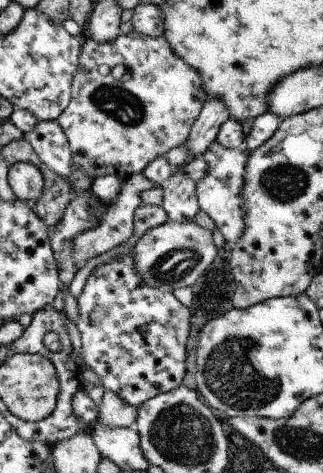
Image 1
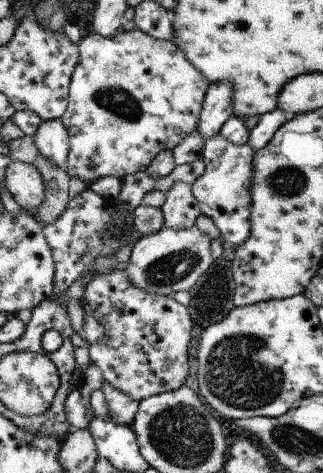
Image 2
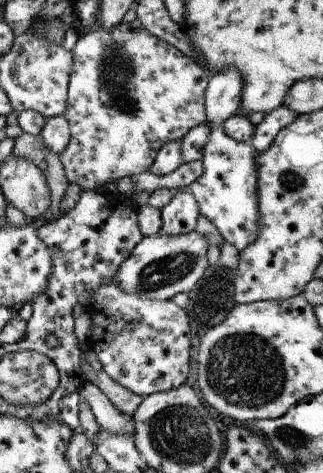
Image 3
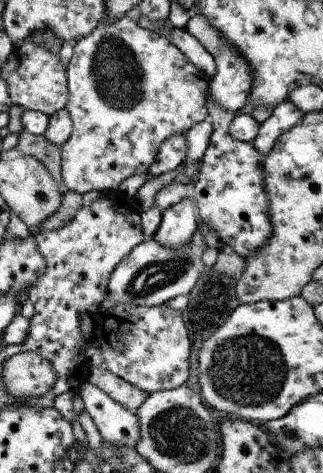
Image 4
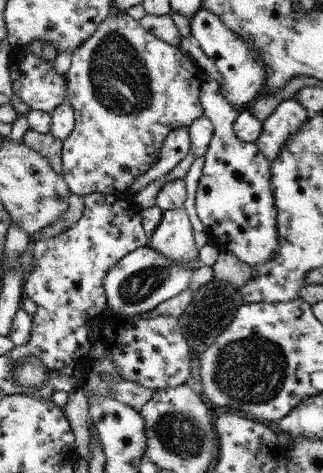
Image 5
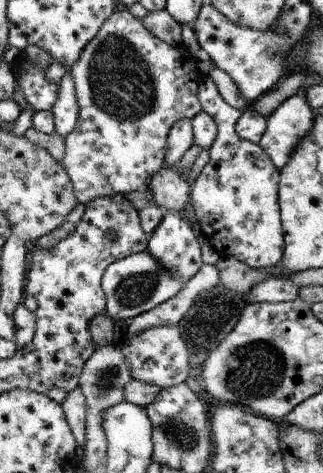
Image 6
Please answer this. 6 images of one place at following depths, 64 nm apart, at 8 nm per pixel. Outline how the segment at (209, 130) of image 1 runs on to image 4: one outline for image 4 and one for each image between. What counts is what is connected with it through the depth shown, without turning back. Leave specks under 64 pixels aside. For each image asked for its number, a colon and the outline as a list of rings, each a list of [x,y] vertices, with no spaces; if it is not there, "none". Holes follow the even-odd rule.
2: [[[231,82],[209,84],[209,90],[203,102],[203,114],[199,118],[199,126],[195,128],[195,132],[201,134],[203,142],[219,134],[219,130],[223,130],[223,124],[233,116],[231,96],[233,96]],[[179,180],[163,194],[165,194],[165,202],[161,204],[163,228],[173,228],[173,230],[193,228],[201,210],[199,210],[199,200],[195,200],[195,194],[191,192],[191,184]]]
3: [[[225,66],[223,70],[211,76],[211,84],[205,94],[205,108],[207,108],[205,124],[209,126],[209,130],[235,116],[235,110],[241,108],[243,88],[245,80],[239,68],[235,66]],[[177,190],[173,200],[159,210],[161,212],[161,230],[159,236],[171,236],[179,238],[183,234],[195,232],[197,218],[199,218],[199,206],[197,200],[189,194],[189,190]]]
4: [[[193,14],[185,26],[185,32],[191,34],[213,58],[215,62],[215,74],[209,80],[209,98],[211,102],[215,102],[219,108],[229,110],[229,112],[239,112],[245,104],[247,104],[247,94],[251,90],[251,66],[243,60],[243,56],[237,52],[237,48],[233,48],[201,14]],[[181,198],[177,204],[165,208],[161,212],[161,224],[153,234],[153,240],[171,250],[179,250],[181,246],[189,244],[191,234],[197,230],[193,204],[193,198]]]

